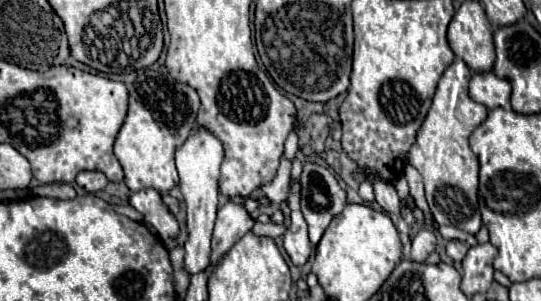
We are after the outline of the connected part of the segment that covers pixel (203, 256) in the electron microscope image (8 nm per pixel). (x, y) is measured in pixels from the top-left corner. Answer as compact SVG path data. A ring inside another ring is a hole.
M195 127L183 145L175 149L175 165L179 173L179 189L187 205L187 241L185 241L185 267L189 273L199 273L209 265L211 233L217 217L219 197L219 167L223 161L223 145L205 127Z

